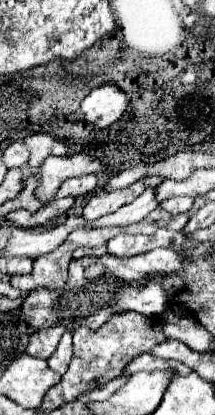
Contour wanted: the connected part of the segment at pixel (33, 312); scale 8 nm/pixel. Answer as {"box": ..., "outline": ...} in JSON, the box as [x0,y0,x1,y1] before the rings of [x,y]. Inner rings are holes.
{"box":[21,249,187,331],"outline":[[[153,249],[145,255],[129,257],[129,259],[119,259],[113,255],[103,255],[103,257],[83,257],[83,259],[73,259],[69,265],[69,279],[65,287],[61,289],[35,289],[27,295],[27,299],[21,305],[23,317],[27,317],[27,323],[39,331],[45,327],[53,325],[65,325],[67,329],[77,329],[81,325],[87,325],[91,329],[99,329],[107,323],[111,315],[123,313],[123,311],[137,311],[147,317],[159,317],[165,313],[167,307],[167,293],[161,285],[153,285],[155,277],[165,277],[171,275],[179,269],[185,267],[187,259],[167,259],[167,249]],[[95,263],[101,263],[107,267],[107,273],[95,279],[85,277],[85,269]],[[131,281],[147,281],[145,285],[133,287],[129,285]]]}

